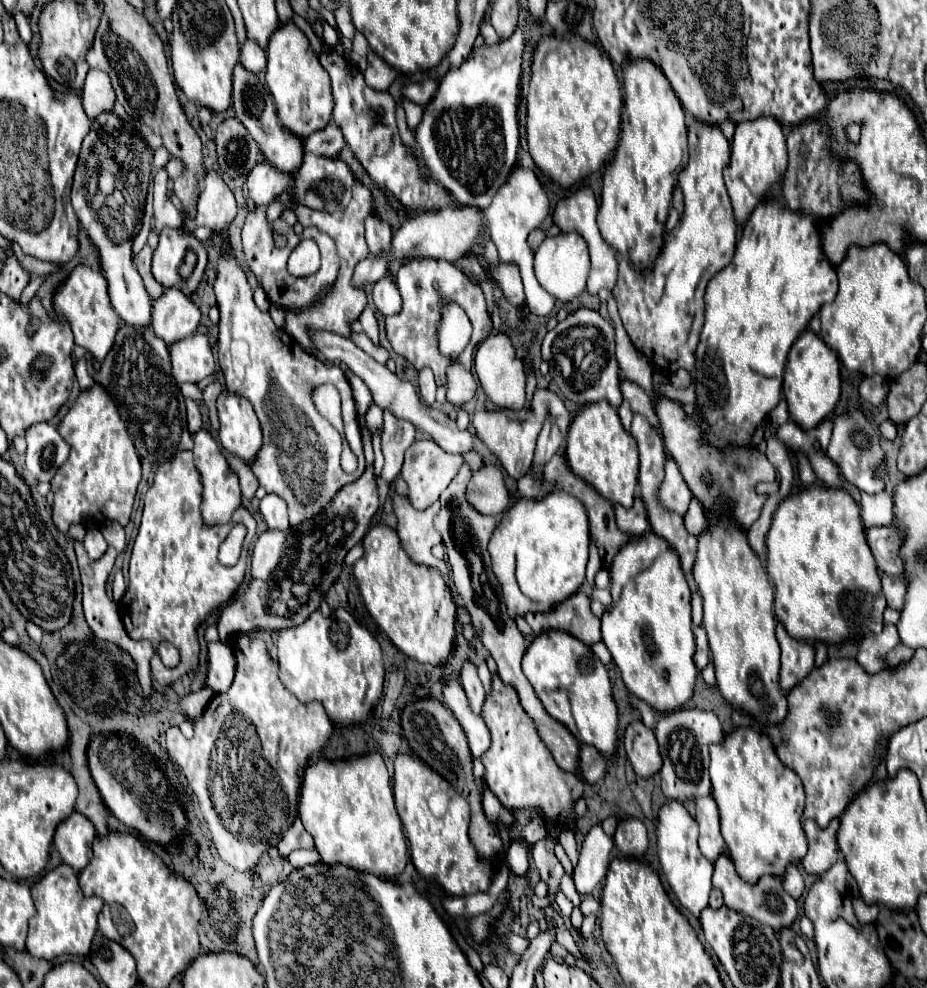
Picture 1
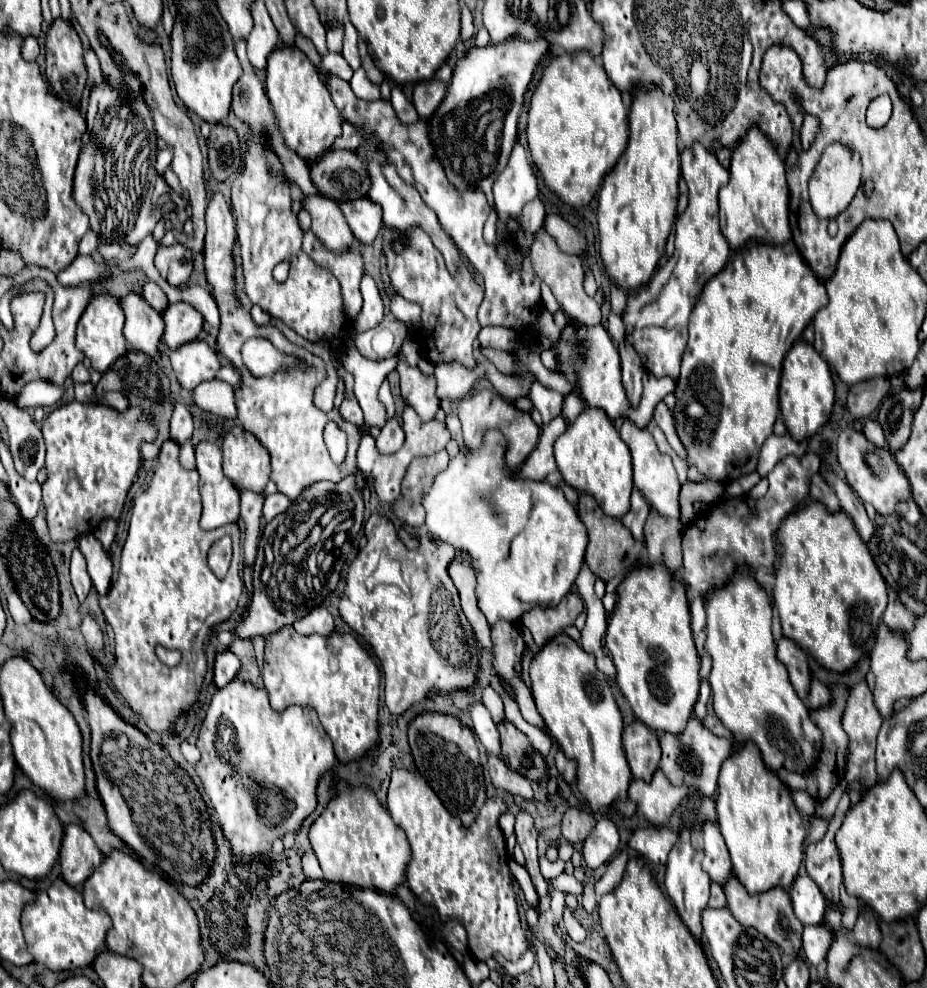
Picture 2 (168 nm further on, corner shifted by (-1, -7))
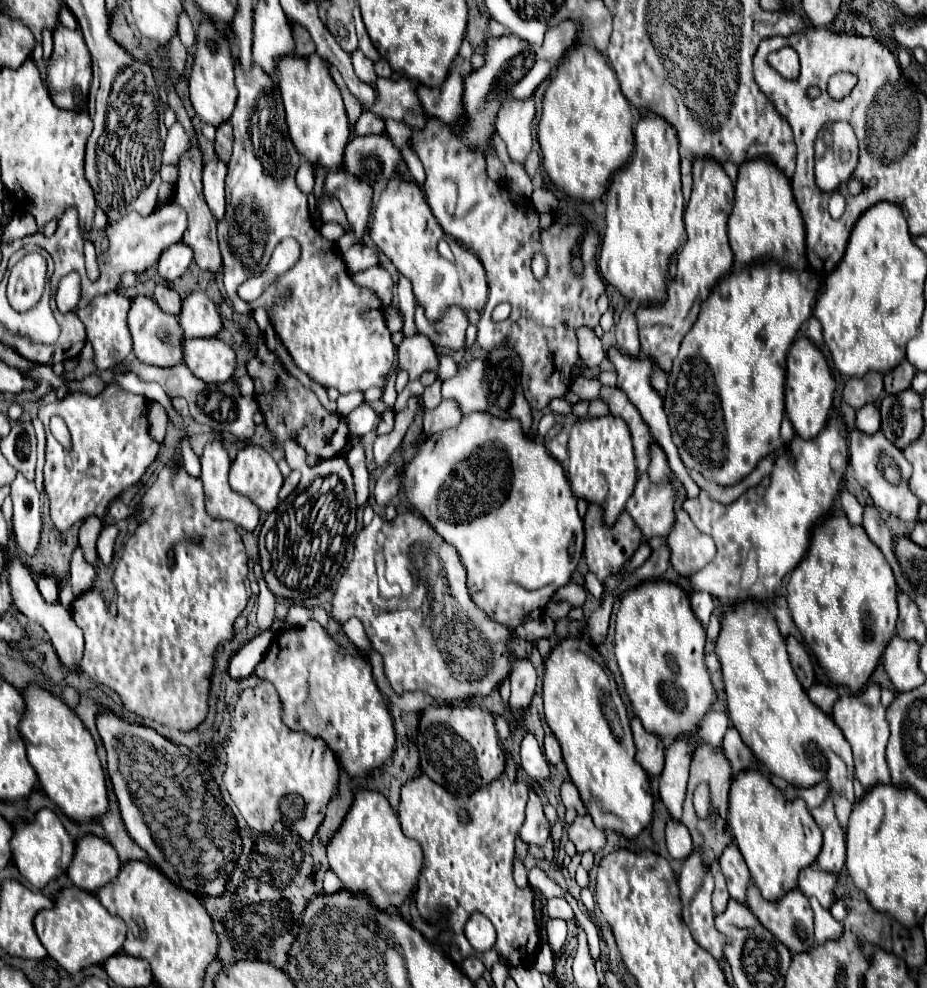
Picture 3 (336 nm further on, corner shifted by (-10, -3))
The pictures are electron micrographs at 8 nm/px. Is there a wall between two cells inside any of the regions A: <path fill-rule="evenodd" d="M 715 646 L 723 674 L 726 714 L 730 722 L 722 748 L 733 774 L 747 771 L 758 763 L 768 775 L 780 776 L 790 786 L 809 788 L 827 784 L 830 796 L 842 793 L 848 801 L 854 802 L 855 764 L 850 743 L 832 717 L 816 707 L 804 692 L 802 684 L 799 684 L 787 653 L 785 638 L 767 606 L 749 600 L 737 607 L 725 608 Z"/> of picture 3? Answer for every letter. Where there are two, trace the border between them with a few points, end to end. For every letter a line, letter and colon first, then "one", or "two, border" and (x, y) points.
A: two, border (730, 725), (737, 730), (741, 740), (753, 754), (756, 763)

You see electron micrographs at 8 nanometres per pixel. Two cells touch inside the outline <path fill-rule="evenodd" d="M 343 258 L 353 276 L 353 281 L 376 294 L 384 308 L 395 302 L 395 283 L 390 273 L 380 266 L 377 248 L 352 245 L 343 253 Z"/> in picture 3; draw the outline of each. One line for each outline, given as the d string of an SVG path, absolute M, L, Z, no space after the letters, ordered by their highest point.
M358 244L352 245L348 251L344 252L343 258L351 274L358 274L359 271L375 268L375 266L380 265L379 251L377 248L367 246L359 247Z
M375 266L375 268L359 271L358 274L354 273L352 276L355 283L365 286L376 294L384 308L395 302L396 286L390 277L390 273L384 267Z

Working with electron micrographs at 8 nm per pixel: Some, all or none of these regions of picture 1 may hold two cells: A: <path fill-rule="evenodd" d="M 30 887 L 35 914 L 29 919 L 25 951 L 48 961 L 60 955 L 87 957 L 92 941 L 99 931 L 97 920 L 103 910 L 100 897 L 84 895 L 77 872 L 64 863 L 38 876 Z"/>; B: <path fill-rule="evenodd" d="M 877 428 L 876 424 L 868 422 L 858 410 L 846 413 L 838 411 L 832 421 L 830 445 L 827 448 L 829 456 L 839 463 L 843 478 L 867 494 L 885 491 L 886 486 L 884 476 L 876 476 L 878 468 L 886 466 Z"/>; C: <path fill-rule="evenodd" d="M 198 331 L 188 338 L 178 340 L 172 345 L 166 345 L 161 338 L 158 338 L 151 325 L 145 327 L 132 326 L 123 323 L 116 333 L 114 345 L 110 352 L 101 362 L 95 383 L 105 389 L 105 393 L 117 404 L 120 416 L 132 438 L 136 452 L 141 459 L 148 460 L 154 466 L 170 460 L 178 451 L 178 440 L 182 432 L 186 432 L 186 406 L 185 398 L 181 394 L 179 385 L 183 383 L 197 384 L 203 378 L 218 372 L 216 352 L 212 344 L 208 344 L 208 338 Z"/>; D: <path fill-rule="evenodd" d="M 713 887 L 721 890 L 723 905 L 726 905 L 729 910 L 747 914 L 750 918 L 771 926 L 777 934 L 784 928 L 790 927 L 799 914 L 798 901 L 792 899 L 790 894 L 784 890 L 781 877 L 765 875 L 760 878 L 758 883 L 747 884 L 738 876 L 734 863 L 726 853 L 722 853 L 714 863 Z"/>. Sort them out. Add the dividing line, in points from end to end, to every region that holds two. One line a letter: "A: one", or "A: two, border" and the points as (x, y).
A: one
B: one
C: two, border (168, 346), (171, 375), (179, 384)
D: one

